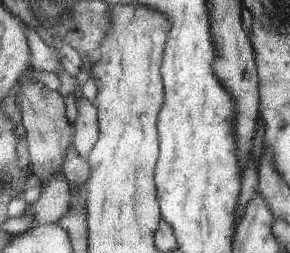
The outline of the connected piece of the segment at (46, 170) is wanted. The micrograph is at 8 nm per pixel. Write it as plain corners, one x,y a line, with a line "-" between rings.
33,67
27,71
27,75
23,77
23,81
19,86
21,89
21,97
19,103
23,107
22,123
27,127
27,139
29,143
30,162
33,171
37,176
37,182
49,183
53,177
57,177
59,173
63,173
65,161
69,151
75,145
75,124
67,115
67,101
65,96
59,91
49,89
47,85
43,85
41,81
33,79
35,73

